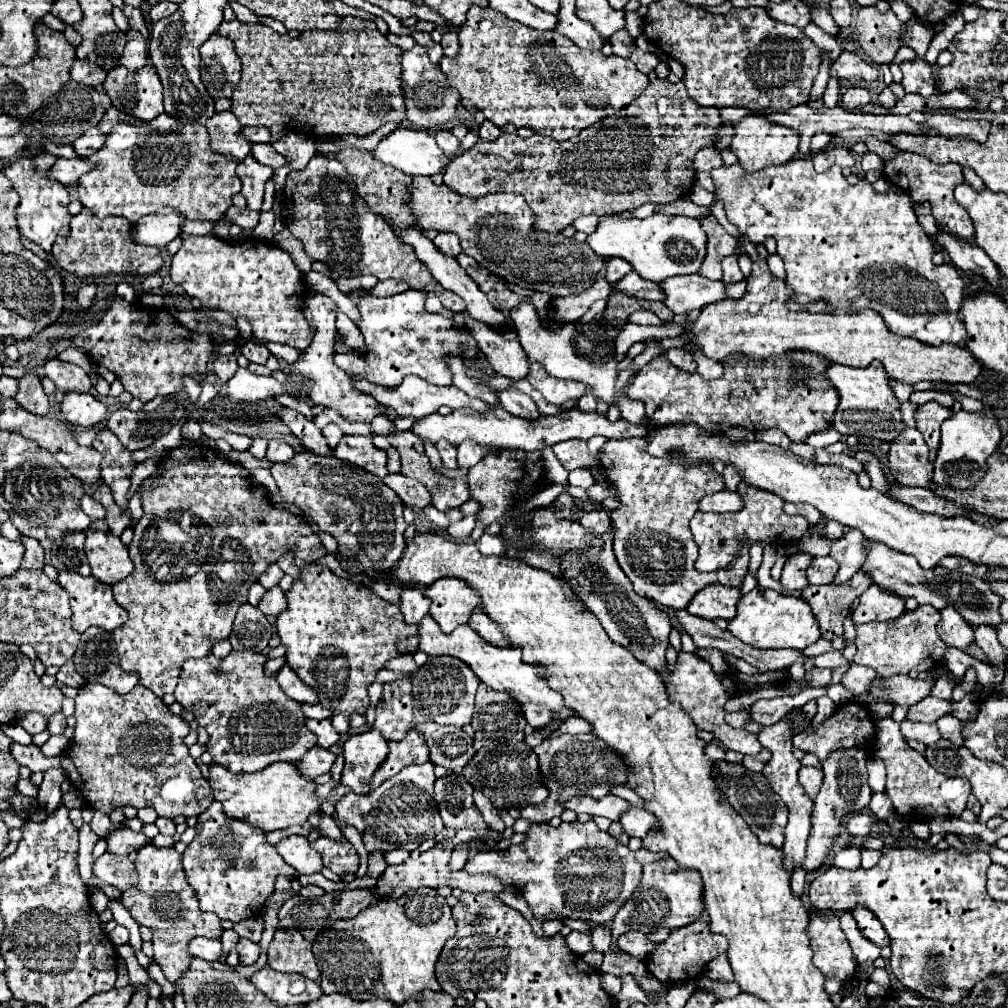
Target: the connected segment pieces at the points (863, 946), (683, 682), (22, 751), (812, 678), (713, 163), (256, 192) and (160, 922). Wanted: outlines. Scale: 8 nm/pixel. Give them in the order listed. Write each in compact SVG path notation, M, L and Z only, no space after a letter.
M849 911L839 915L839 921L841 921L841 929L843 929L843 933L850 943L853 957L855 957L857 963L873 961L873 959L879 957L879 947L863 937L863 933L859 931L859 927L857 927L857 923L855 923L855 919Z
M679 653L679 659L677 659L677 665L673 667L673 671L671 673L661 671L659 675L667 683L667 693L669 693L671 703L679 703L691 715L693 723L699 729L713 733L715 739L719 739L719 743L725 749L733 749L743 755L757 755L761 751L761 743L757 741L757 737L753 733L747 733L745 729L733 729L725 723L723 705L727 703L727 697L725 697L727 693L707 661L699 659L695 653Z
M11 743L11 753L17 759L19 765L29 767L31 771L47 771L51 767L59 767L57 757L45 757L37 745L21 745L21 743Z
M811 669L803 677L811 687L827 687L831 683L831 671L829 669Z
M705 147L705 149L697 151L693 165L695 165L697 171L711 171L711 169L717 169L717 167L723 165L721 153L719 153L715 147Z
M247 155L239 167L237 167L237 177L243 183L243 195L247 199L247 207L253 211L261 209L263 203L263 193L265 193L265 183L271 179L273 169L257 163L251 155Z
M145 845L139 849L135 859L135 869L139 875L139 881L133 889L127 889L123 893L123 907L131 913L131 917L153 931L153 949L155 957L153 961L161 965L165 977L169 983L175 985L181 975L189 971L189 959L187 943L193 937L207 937L207 939L221 939L221 919L213 913L203 913L199 909L197 893L193 893L191 885L187 885L183 867L181 867L181 855L171 849L161 849L155 845Z

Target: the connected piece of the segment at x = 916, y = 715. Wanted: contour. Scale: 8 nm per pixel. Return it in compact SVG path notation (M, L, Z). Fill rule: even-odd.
M927 697L917 705L909 707L909 721L923 721L923 723L935 723L937 719L951 715L953 713L953 703L951 701L941 701Z

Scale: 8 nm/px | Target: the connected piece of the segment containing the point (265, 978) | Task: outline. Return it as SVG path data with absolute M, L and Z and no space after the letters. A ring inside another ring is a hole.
M263 967L259 969L253 977L251 977L251 983L261 991L265 993L271 1001L279 1003L279 1007L287 1007L287 1005L295 1005L295 1003L309 1003L317 997L321 997L321 989L319 985L315 985L315 997L297 997L297 995L291 995L289 993L289 987L293 981L297 979L303 979L301 975L297 973L279 973L279 971L273 971L271 967ZM319 993L319 995L317 995Z

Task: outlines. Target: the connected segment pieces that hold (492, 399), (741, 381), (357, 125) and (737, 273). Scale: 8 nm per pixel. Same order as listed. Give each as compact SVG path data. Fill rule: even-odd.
M449 357L449 369L453 371L453 385L455 387L459 387L461 391L465 391L469 397L479 397L481 401L485 401L491 407L499 405L495 391L485 381L481 381L479 377L465 375L465 367L461 365L461 359L457 361L457 359Z
M783 353L769 361L747 361L747 357L729 357L723 361L723 377L707 381L699 373L687 373L671 365L669 359L649 361L625 387L629 399L645 403L645 417L653 425L695 423L707 433L723 433L729 427L763 431L777 427L795 443L805 443L809 435L825 431L837 411L837 391L825 383L825 369L831 361L815 353Z
M343 17L341 25L333 31L311 29L303 31L297 39L279 35L267 25L245 25L235 21L223 21L221 35L227 35L235 43L235 51L243 63L241 79L233 89L231 111L241 125L273 127L283 125L291 131L301 131L311 137L365 137L377 131L387 121L405 119L403 87L401 87L401 49L391 45L377 29L375 21L359 17Z
M729 255L723 259L723 281L725 283L737 283L741 281L743 275L741 275L741 269L737 265L737 255Z

